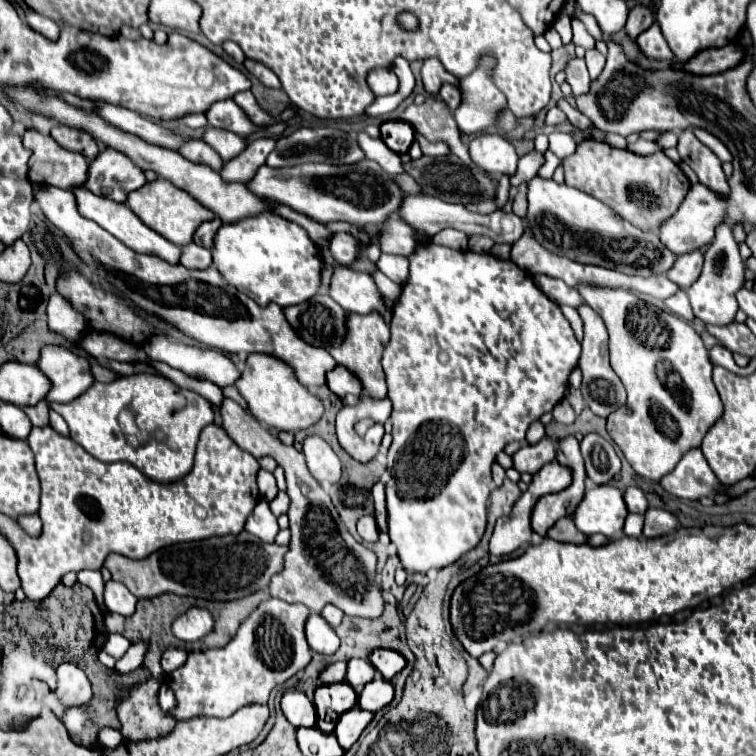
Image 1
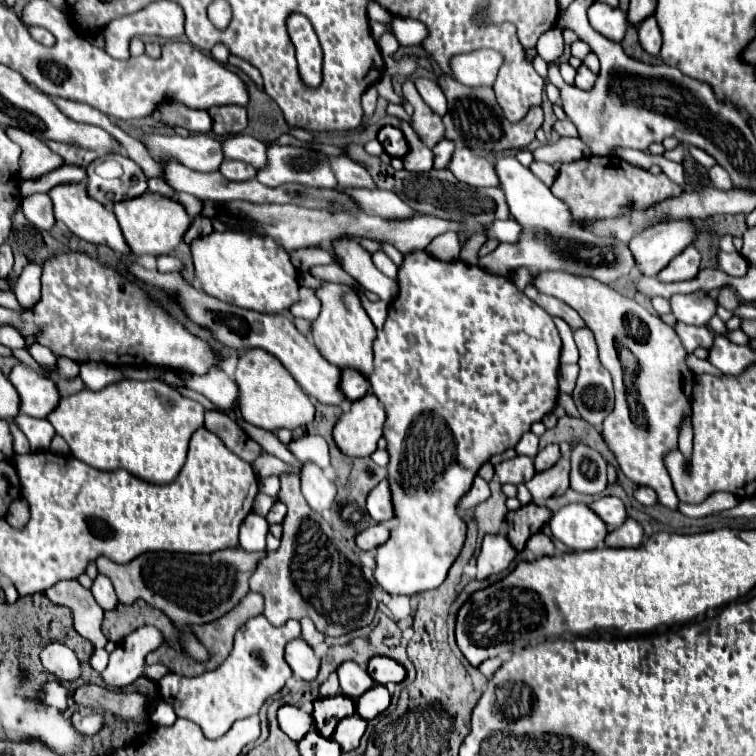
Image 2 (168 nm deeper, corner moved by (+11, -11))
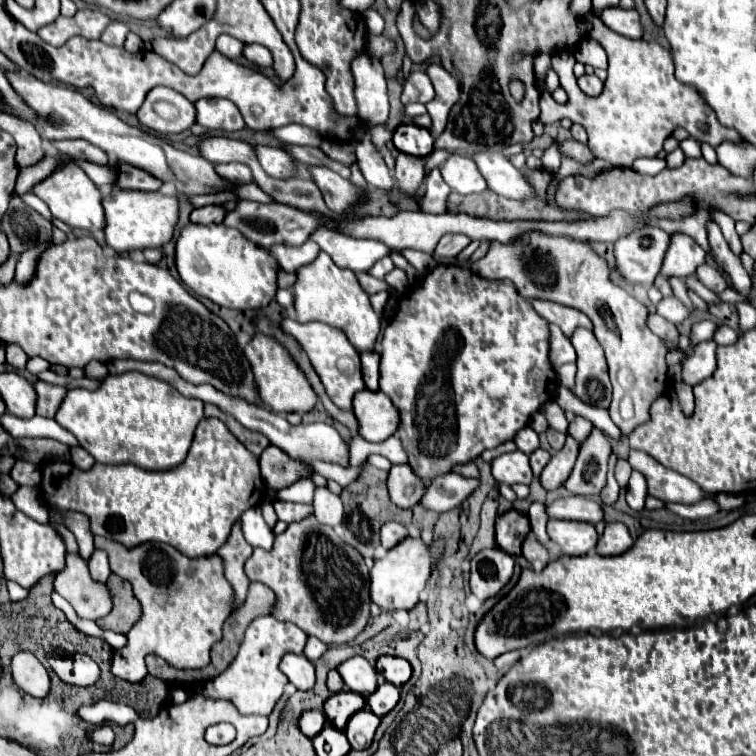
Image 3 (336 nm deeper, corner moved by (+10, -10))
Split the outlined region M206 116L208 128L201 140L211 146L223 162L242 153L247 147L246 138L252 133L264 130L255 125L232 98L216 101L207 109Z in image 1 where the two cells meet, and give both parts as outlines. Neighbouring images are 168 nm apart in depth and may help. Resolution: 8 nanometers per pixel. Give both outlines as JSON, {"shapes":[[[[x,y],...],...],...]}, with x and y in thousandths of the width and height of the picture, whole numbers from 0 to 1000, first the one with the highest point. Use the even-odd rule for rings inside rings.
{"shapes":[[[[307,130],[286,134],[278,144],[274,144],[272,153],[275,167],[307,173],[323,183],[328,183],[336,175],[349,172],[349,168],[337,165]]],[[[278,167],[271,172],[266,183],[270,189],[274,189],[291,205],[295,214],[308,210],[327,194],[325,183],[317,181],[313,176],[307,176],[307,173]]]]}

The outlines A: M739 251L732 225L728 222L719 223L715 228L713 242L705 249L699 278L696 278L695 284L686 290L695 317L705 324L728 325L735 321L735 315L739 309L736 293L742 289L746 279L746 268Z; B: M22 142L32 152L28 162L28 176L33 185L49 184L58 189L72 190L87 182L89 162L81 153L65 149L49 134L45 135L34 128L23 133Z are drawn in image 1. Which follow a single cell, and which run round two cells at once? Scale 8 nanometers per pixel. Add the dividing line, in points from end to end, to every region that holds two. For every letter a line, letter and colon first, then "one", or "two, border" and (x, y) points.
A: one
B: one

